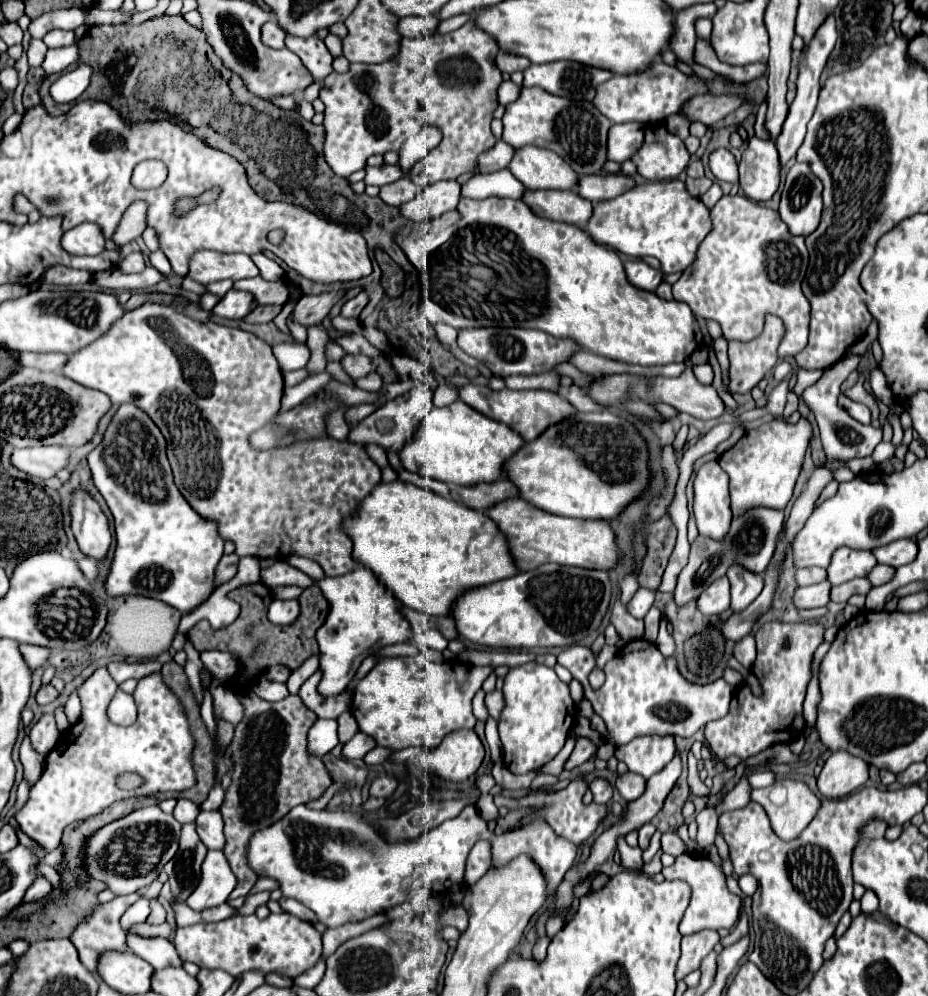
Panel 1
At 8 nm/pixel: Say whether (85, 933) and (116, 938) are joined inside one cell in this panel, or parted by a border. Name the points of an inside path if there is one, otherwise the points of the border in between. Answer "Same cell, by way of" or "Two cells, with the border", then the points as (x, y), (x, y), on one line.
Same cell, by way of (101, 937)

